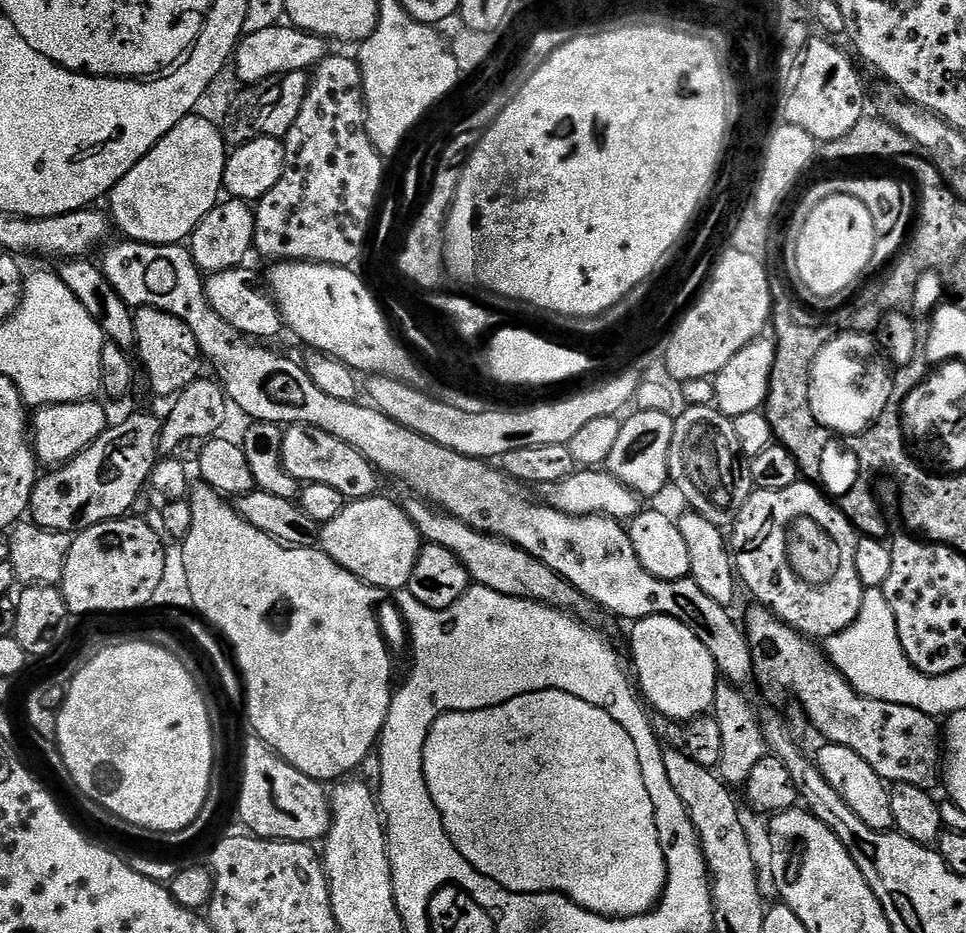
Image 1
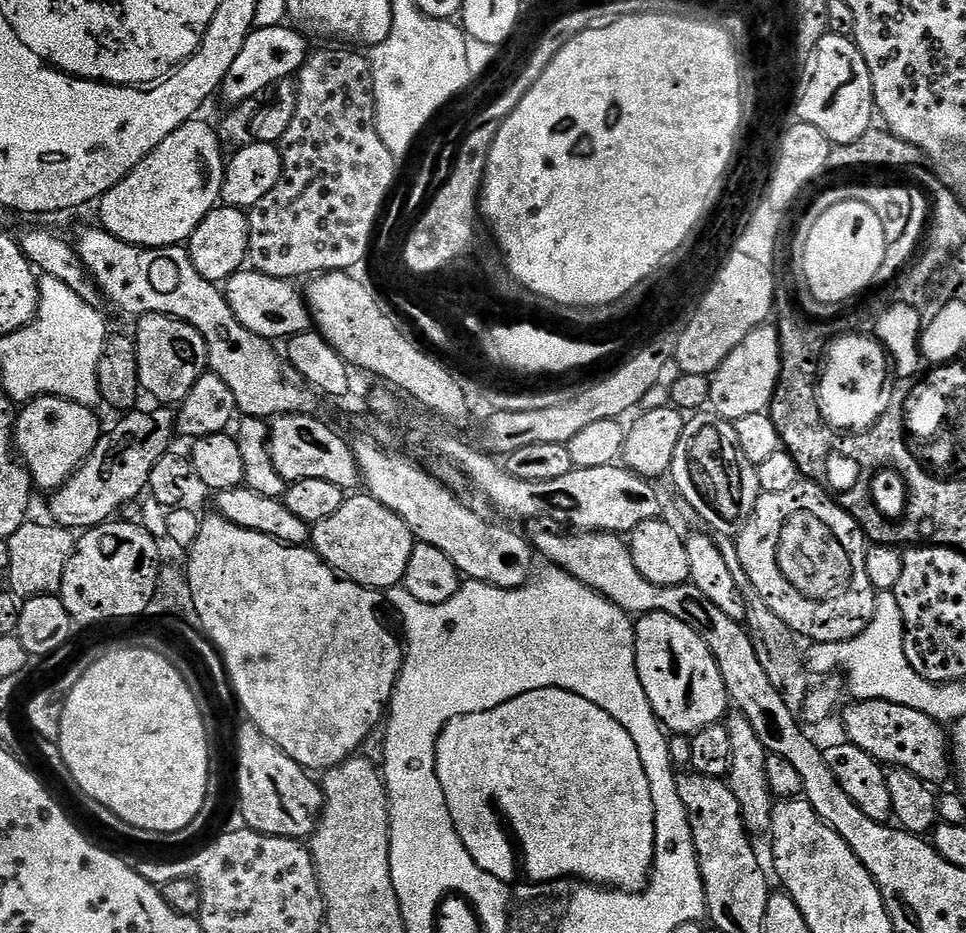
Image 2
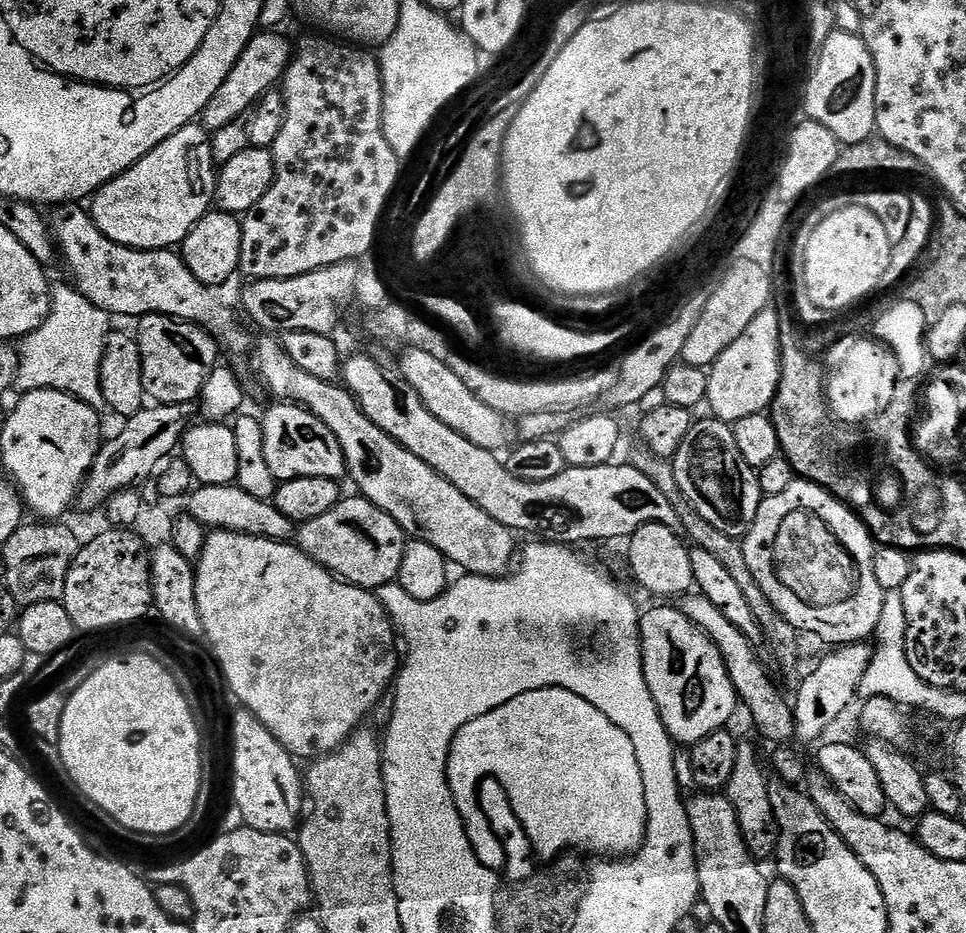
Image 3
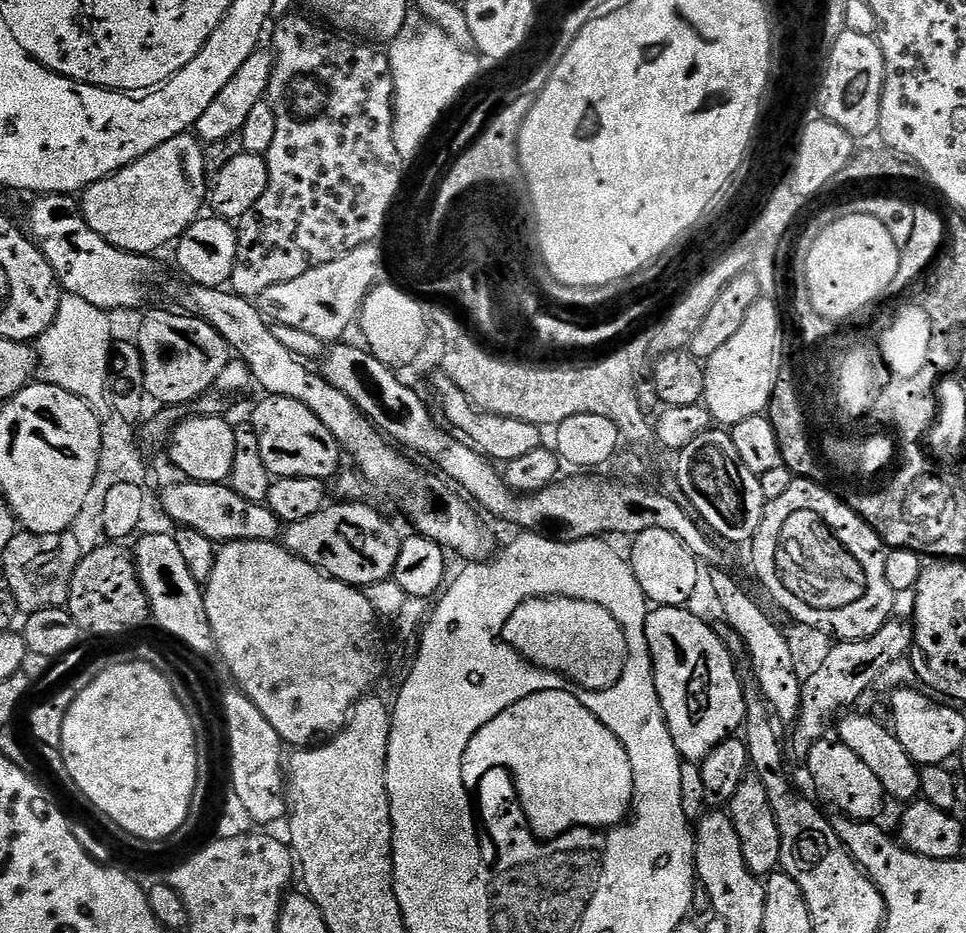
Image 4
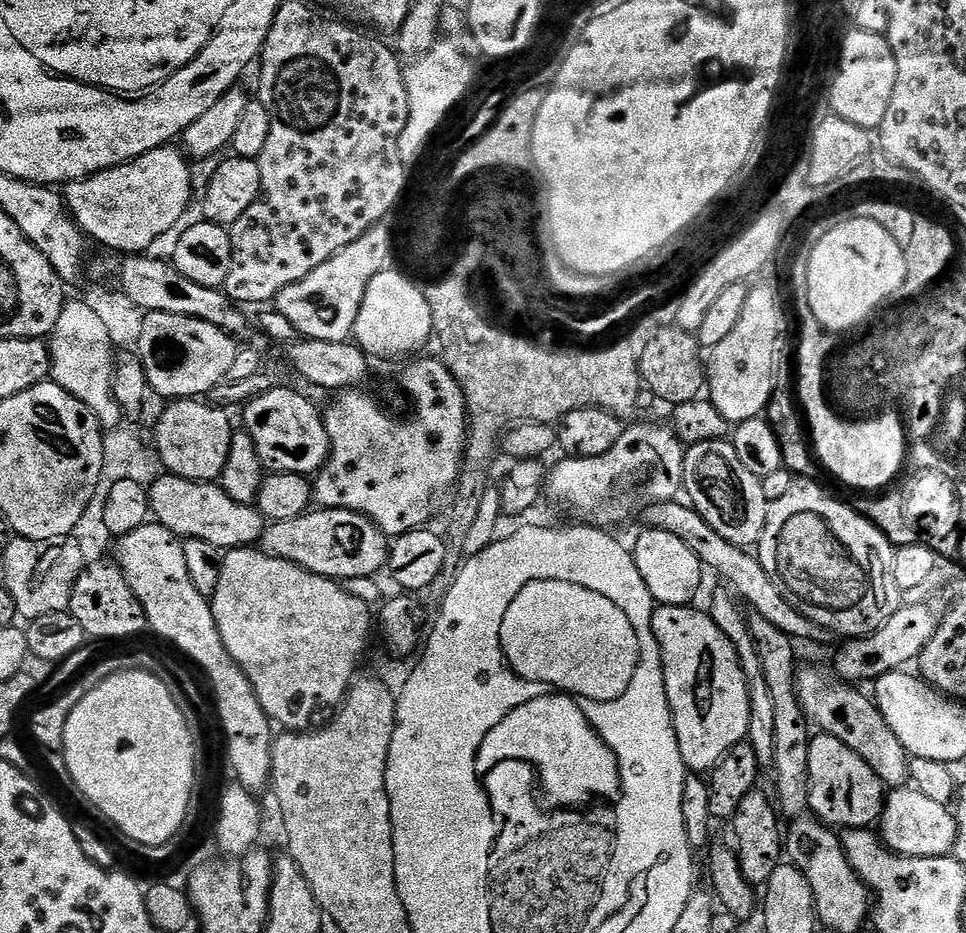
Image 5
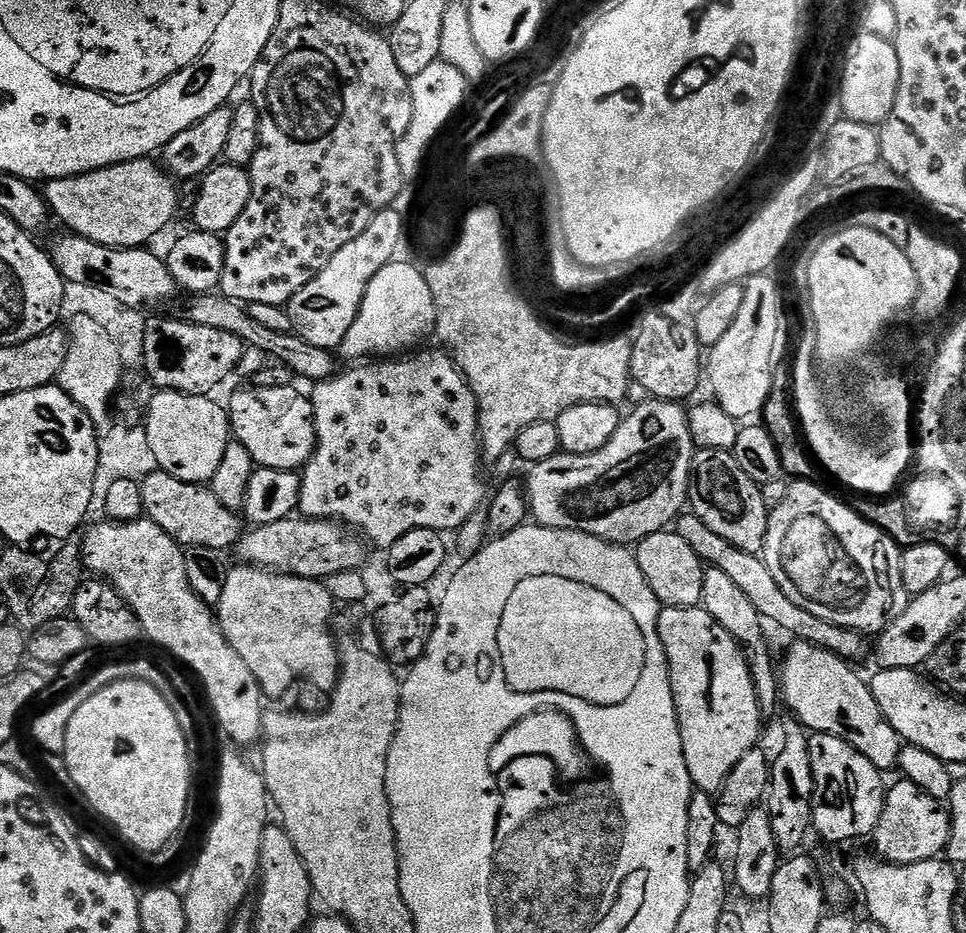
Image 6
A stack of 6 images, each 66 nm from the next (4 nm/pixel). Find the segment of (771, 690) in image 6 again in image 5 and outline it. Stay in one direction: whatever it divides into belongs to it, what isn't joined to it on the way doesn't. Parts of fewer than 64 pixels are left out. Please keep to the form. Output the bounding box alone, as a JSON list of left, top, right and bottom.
[710,591,774,770]

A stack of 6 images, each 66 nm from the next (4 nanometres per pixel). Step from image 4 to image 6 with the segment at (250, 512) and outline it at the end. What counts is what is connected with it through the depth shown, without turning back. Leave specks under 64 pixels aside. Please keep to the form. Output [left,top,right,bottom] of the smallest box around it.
[141,470,246,550]

